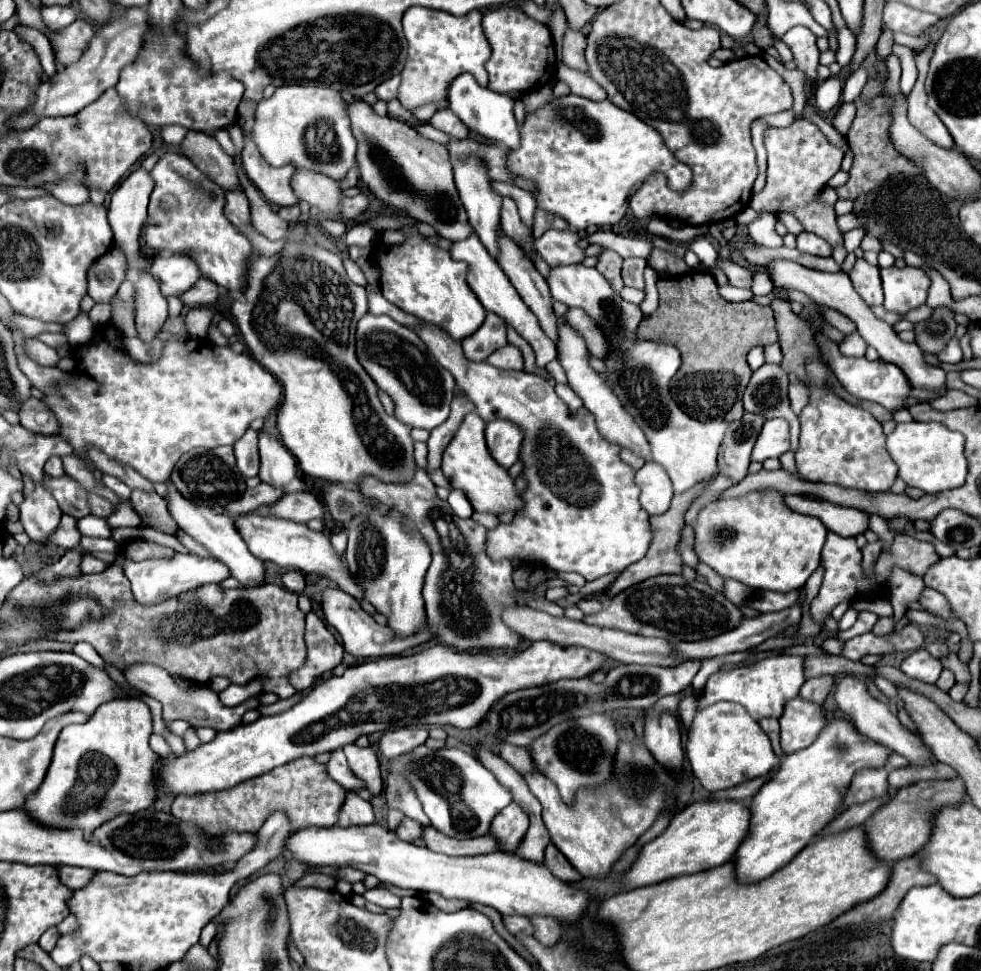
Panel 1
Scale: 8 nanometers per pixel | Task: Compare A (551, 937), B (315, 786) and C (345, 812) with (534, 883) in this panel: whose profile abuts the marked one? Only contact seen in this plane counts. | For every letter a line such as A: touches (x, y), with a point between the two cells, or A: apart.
A: touches (544, 915)
B: touches (314, 826)
C: touches (355, 825)

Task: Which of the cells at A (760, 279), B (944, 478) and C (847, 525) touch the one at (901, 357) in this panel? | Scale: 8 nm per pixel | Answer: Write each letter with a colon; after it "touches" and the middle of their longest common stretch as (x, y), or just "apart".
A: touches (769, 277)
B: apart
C: apart

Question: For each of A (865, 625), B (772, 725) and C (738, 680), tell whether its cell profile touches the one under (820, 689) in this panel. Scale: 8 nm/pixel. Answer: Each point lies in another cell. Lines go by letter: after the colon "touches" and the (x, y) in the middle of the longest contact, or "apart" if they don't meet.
A: apart
B: apart
C: touches (801, 686)

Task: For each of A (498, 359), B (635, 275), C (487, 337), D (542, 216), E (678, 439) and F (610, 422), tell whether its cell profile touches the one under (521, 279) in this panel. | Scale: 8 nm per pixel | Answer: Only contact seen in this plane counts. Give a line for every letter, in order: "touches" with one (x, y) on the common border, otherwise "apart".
A: apart
B: apart
C: apart
D: apart
E: touches (549, 291)
F: touches (556, 329)

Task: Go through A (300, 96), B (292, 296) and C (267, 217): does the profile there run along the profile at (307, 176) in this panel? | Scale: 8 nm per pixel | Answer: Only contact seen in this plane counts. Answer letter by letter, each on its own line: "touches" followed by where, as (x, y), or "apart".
A: touches (318, 172)
B: apart
C: apart

